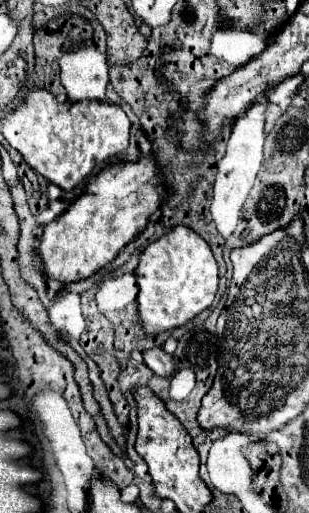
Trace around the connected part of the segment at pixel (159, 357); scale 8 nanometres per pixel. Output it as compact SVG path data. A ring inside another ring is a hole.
M163 348L145 350L145 352L143 352L143 360L145 360L145 364L147 364L157 376L163 376L163 378L169 378L169 376L175 374L175 370L177 370L173 356L169 356Z

